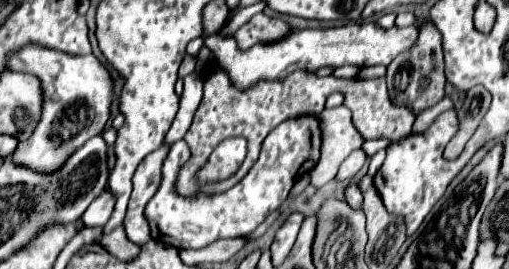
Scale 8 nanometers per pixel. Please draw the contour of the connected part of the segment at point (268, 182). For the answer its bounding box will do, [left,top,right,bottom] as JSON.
[147,116,321,248]

